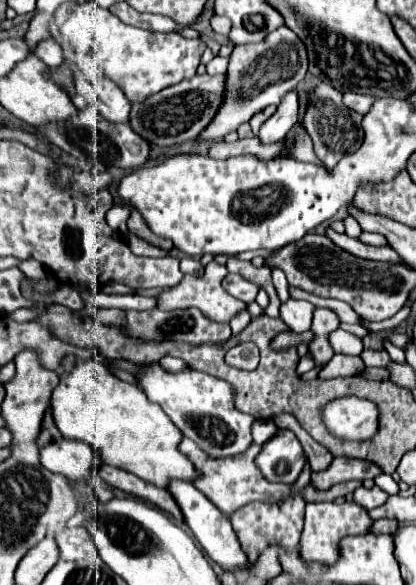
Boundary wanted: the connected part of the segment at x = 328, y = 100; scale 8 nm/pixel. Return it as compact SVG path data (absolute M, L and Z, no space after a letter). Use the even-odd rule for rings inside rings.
M320 83L308 95L310 95L310 105L308 105L308 111L306 111L302 121L306 125L306 131L312 139L312 143L314 143L316 157L320 157L320 161L326 167L334 167L344 155L350 155L360 147L362 137L364 137L362 127L360 127L362 115L356 113L356 111L346 109L342 105L342 93L338 89L334 89L332 85L328 85L328 83Z

